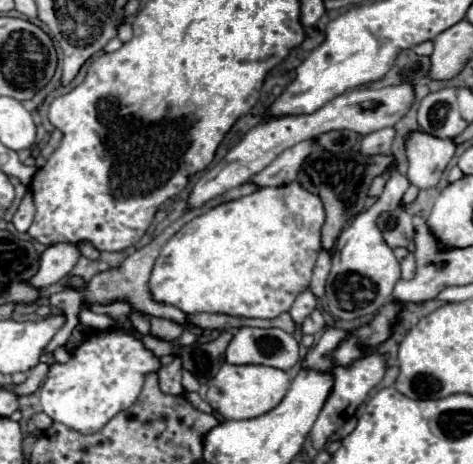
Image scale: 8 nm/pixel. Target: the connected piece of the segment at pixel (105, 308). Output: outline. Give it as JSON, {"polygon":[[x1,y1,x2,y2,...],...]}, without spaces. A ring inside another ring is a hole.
{"polygon":[[112,303,112,305,92,305,90,307,94,313,104,313,116,321,122,321,128,317,130,313,130,305,128,303]]}

